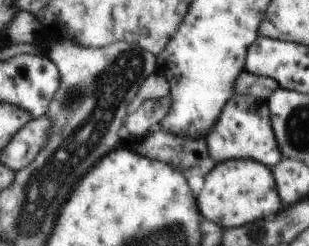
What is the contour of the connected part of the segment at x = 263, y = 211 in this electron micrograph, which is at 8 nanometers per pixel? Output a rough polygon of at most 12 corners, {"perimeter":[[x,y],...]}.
{"perimeter":[[217,163],[196,195],[204,219],[238,228],[284,207],[272,169]]}

